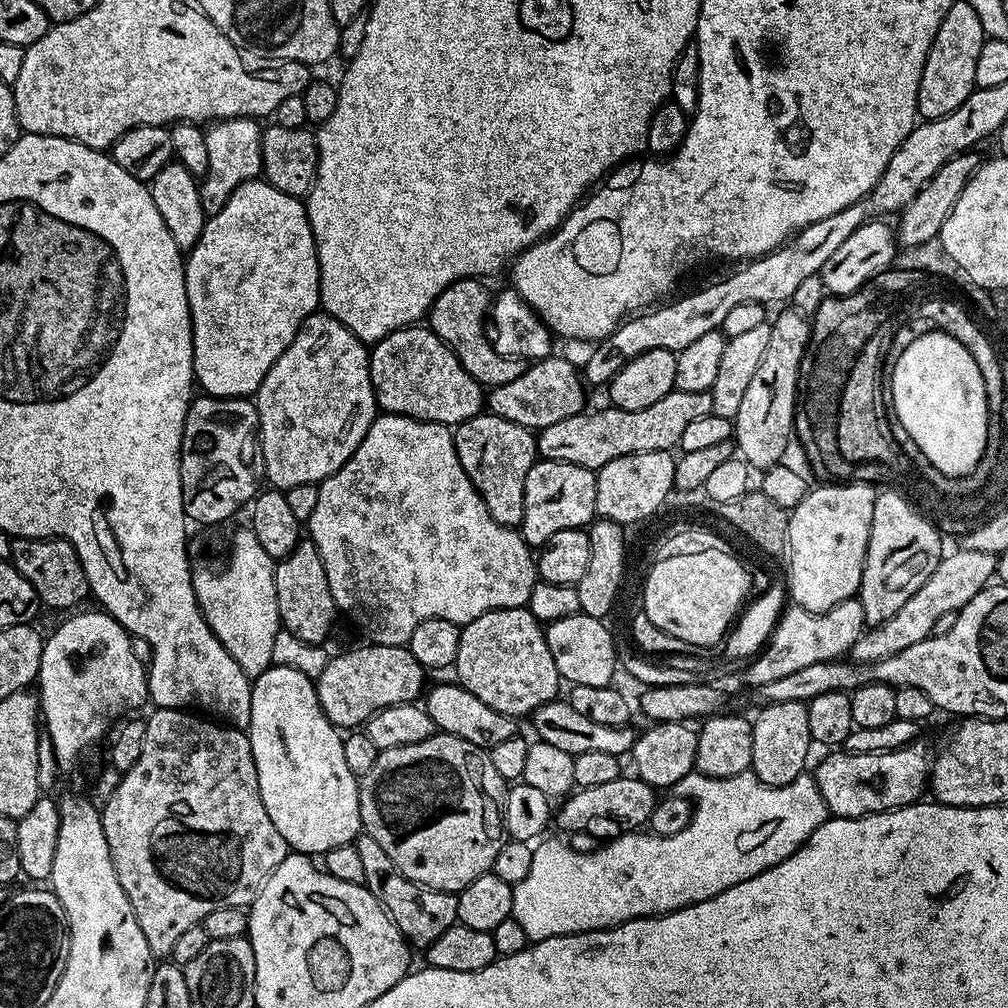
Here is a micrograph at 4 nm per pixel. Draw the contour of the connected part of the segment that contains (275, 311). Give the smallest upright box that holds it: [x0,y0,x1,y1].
[184,178,321,398]

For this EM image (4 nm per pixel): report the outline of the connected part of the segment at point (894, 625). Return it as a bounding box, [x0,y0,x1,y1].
[850,549,998,664]

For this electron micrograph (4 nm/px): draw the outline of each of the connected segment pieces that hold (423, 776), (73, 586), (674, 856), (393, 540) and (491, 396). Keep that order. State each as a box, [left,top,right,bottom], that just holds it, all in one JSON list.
[[359,731,506,894],[10,537,90,609],[511,770,830,942],[306,415,538,646],[486,354,586,430]]

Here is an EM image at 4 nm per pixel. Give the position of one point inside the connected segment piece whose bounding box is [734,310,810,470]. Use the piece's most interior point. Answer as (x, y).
(764, 425)

